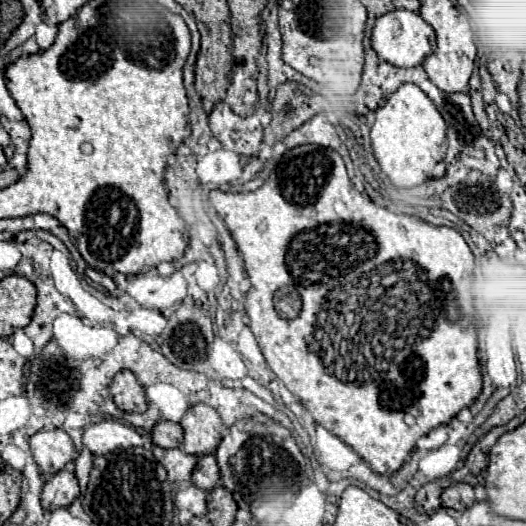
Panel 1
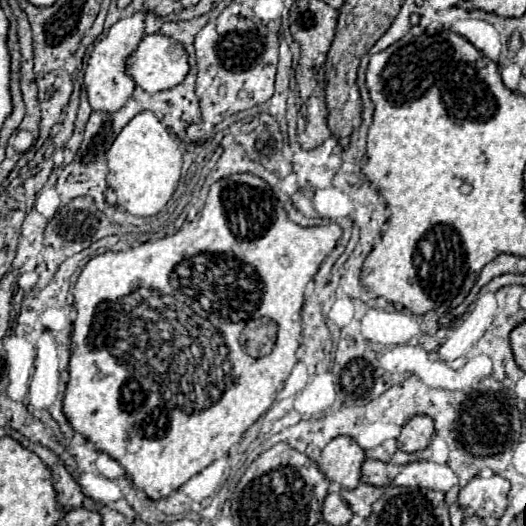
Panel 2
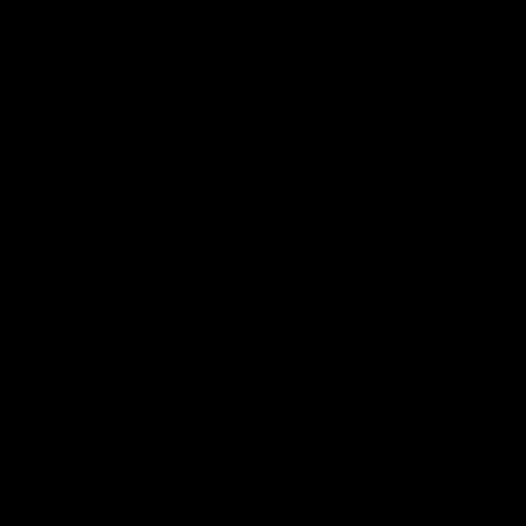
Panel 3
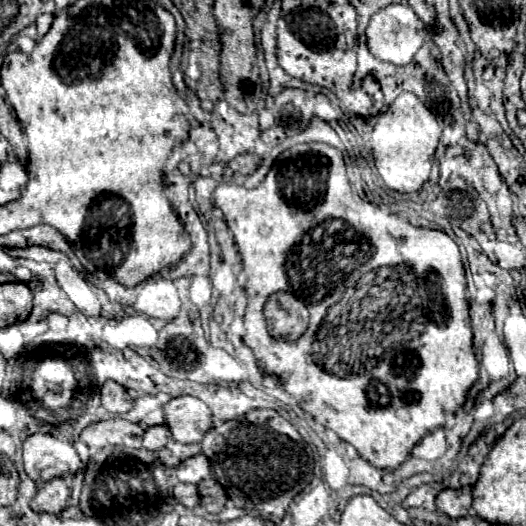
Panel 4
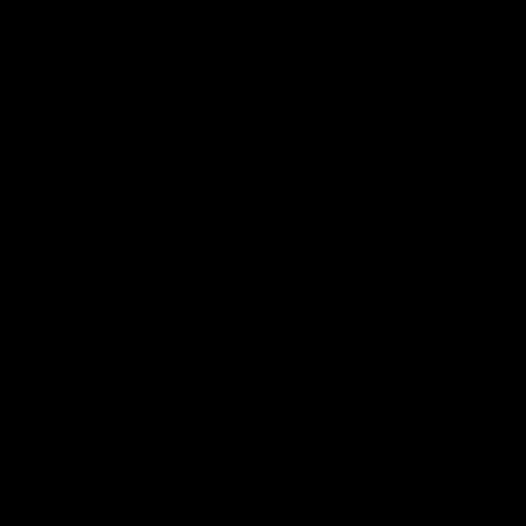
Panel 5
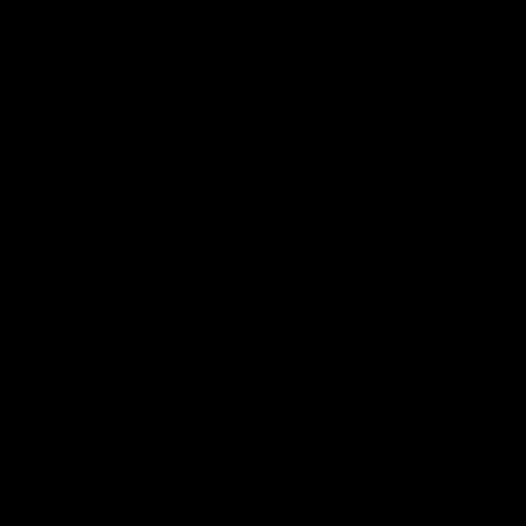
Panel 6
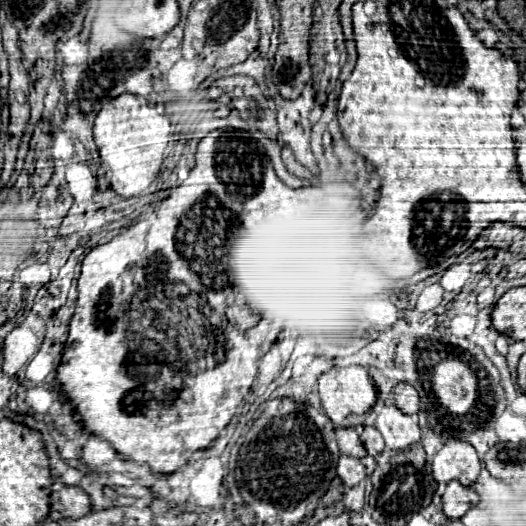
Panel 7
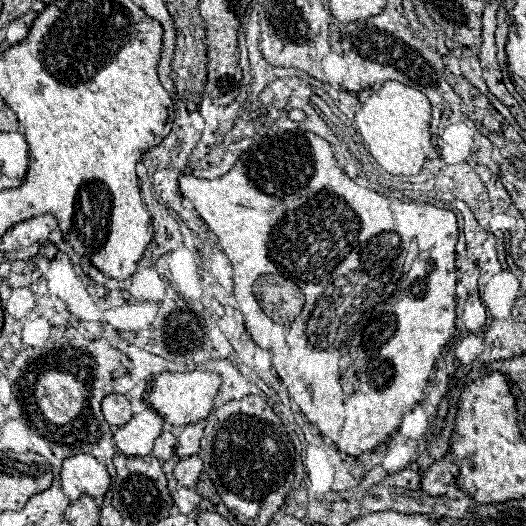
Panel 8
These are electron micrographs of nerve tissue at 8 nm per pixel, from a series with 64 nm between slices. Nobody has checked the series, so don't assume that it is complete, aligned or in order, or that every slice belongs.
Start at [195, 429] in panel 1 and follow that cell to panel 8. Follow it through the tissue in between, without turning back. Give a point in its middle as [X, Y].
[185, 398]

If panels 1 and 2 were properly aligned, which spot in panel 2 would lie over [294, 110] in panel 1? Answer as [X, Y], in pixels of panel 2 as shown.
[258, 142]

